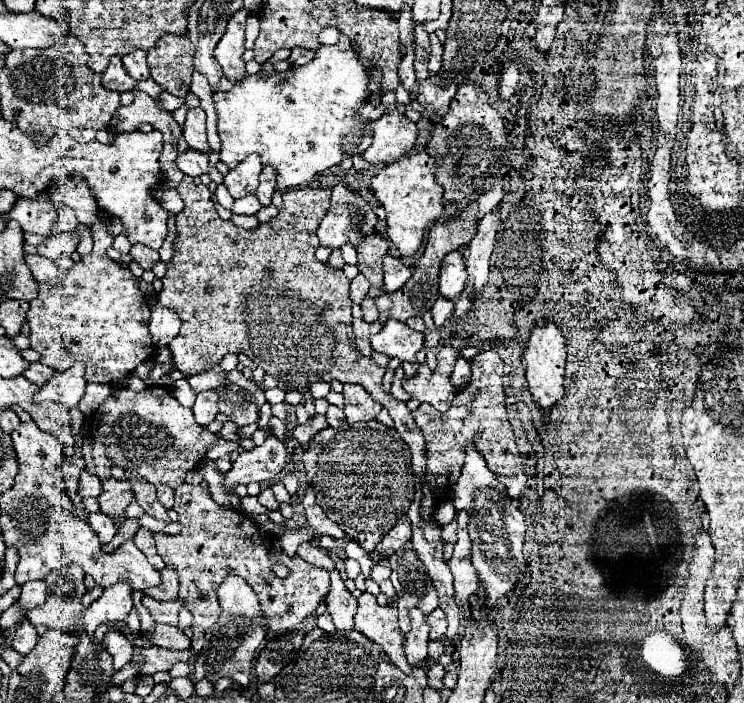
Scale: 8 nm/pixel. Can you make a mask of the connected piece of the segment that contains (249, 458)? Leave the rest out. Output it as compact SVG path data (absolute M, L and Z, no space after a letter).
M268 435L266 443L254 447L252 451L244 451L228 473L224 473L224 487L228 491L236 491L236 487L248 485L252 481L270 481L286 467L286 447L274 435Z

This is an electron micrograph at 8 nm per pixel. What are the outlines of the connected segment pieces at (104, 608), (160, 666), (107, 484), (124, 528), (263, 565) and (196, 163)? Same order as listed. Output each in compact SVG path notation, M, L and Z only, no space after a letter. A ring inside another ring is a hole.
M120 581L108 589L84 611L84 625L90 637L94 637L94 629L104 623L104 619L124 621L132 611L132 589L128 583Z
M148 647L148 649L134 649L134 657L132 661L140 665L140 673L138 675L154 675L158 671L170 671L170 667L174 663L180 661L188 661L190 659L190 651L184 650L170 650L162 647Z
M112 477L102 481L102 495L98 497L100 503L100 511L104 515L108 515L110 519L118 519L118 525L124 519L124 511L126 507L134 501L134 493L130 489L128 481L116 481Z
M126 519L120 527L118 527L118 531L116 531L116 535L114 535L114 539L108 543L108 545L102 545L102 551L106 551L106 553L112 553L114 549L118 549L124 541L128 541L128 539L132 539L134 537L134 533L138 531L138 527L140 527L140 523L138 523L138 519Z
M180 485L176 491L174 511L178 513L178 521L182 529L178 535L154 533L156 549L166 561L178 571L180 591L178 597L186 601L188 611L194 615L194 637L190 651L200 651L204 643L204 633L218 621L222 609L216 599L216 589L228 575L238 575L248 581L248 585L256 591L262 615L266 619L266 627L270 631L292 631L306 617L314 615L324 595L328 593L330 577L328 569L316 567L302 557L288 557L284 551L274 551L276 535L264 533L244 511L224 509L218 505L212 495L196 485ZM282 561L290 567L290 575L286 579L278 579L272 573L272 563Z
M188 149L188 151L178 155L176 165L184 175L198 177L202 173L208 173L208 155L200 153L200 151L194 151L194 149Z

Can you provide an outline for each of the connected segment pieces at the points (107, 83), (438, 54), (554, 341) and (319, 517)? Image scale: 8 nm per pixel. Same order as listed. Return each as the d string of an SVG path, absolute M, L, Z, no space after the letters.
M112 57L108 63L108 69L102 73L102 85L110 91L130 91L136 87L136 79L128 77L128 73L122 67L120 57Z
M436 33L430 35L430 45L432 45L432 55L428 61L428 69L430 69L430 73L438 73L440 65L442 65L442 45L440 45Z
M544 321L542 325L534 325L530 331L530 339L526 343L524 353L526 379L532 397L540 403L542 409L550 409L564 397L564 371L566 371L566 337L560 333L558 325L552 321Z
M308 487L306 495L302 499L302 505L304 505L304 513L306 513L306 519L308 519L308 525L312 527L312 531L316 535L330 535L334 539L346 537L344 531L334 521L328 521L328 515L316 503L316 493L312 493L312 487Z

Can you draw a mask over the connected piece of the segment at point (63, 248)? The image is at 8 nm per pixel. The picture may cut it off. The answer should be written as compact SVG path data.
M76 231L62 233L62 235L50 235L46 239L46 243L38 245L38 253L44 255L44 257L56 259L58 255L70 255L70 253L74 253L78 243L80 243L80 233L76 233Z

